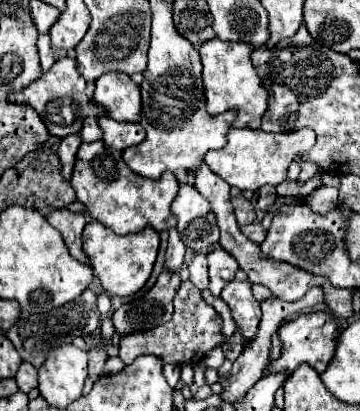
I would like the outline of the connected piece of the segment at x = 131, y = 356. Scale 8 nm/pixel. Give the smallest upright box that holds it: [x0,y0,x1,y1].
[120,281,226,365]

